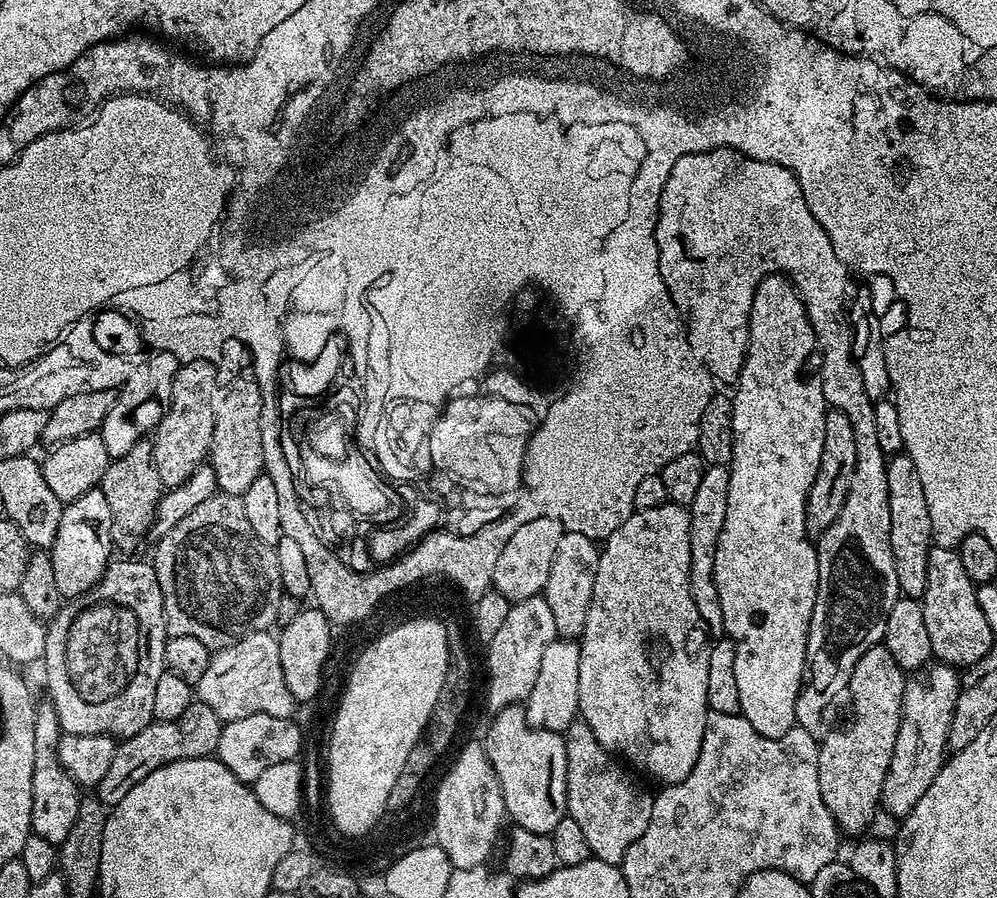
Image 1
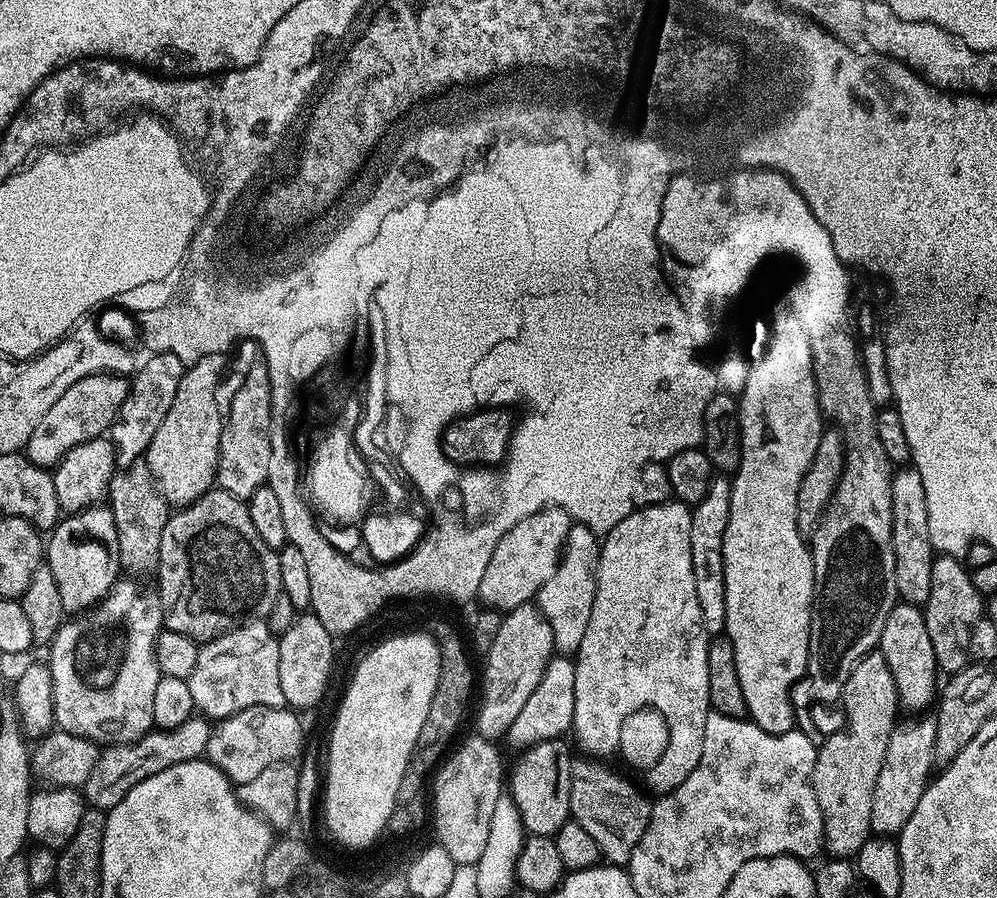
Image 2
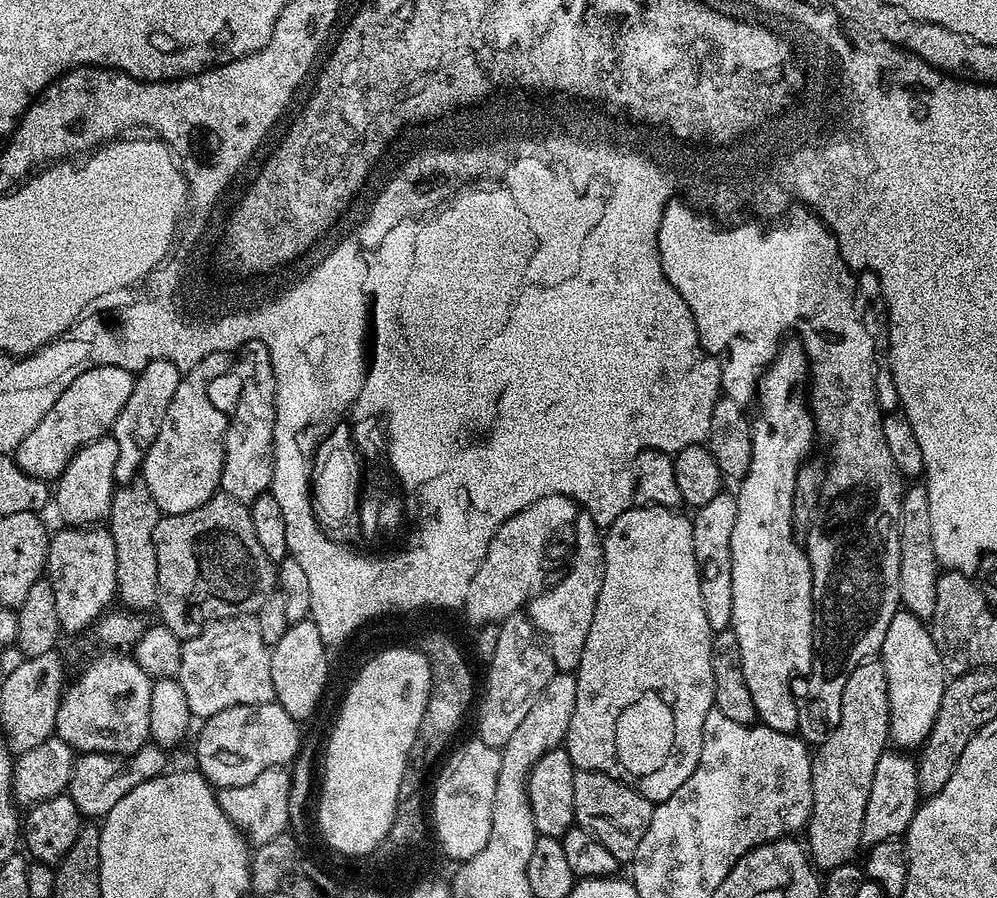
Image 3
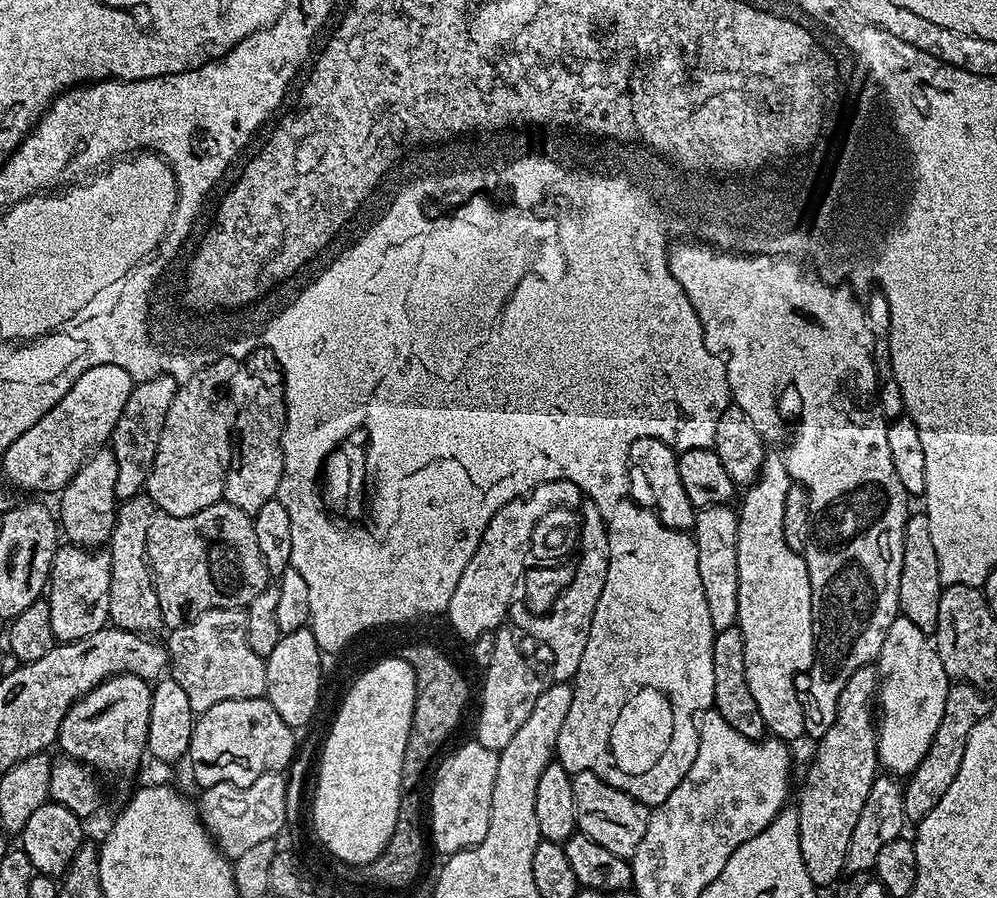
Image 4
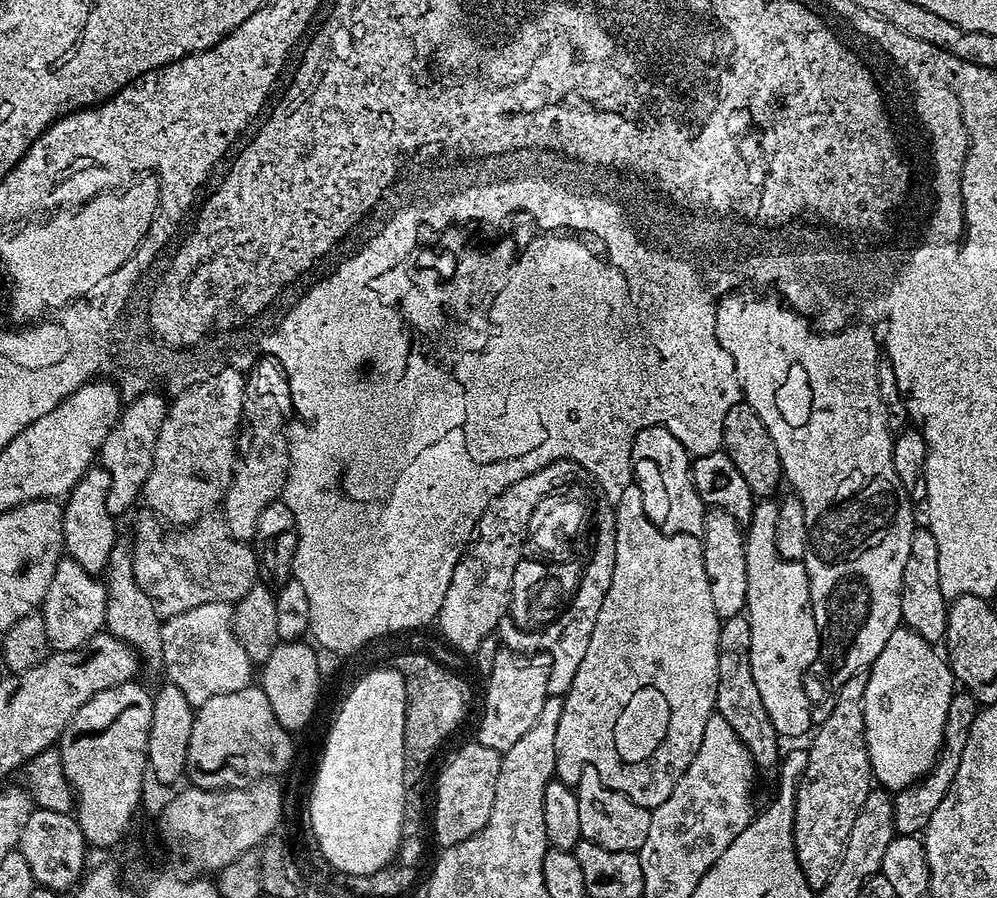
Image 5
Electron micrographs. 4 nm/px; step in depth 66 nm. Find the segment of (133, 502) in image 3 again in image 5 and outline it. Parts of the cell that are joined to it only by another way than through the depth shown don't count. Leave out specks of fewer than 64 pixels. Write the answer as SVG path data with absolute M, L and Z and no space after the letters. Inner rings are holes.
M117 542L110 554L110 562L106 569L106 587L108 601L106 602L106 618L104 628L112 636L118 637L123 644L128 644L137 657L145 665L159 669L163 665L162 658L162 616L159 616L158 605L151 600L138 586L134 578L132 562L132 546L128 542Z

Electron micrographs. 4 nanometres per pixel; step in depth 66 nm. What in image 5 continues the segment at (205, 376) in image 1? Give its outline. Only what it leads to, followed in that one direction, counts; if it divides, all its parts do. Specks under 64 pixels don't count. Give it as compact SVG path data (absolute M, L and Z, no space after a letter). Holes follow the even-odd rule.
M227 366L205 381L186 388L167 405L142 500L169 525L187 526L209 515L228 492L236 467L236 438L244 409L246 379L243 371L235 372L233 368Z

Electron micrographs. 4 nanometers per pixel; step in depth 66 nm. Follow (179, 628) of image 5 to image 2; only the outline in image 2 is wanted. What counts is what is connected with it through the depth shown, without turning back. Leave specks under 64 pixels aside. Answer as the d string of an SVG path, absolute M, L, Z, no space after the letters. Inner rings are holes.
M245 622L230 632L215 636L213 640L205 640L198 647L198 658L194 662L194 670L187 678L190 686L190 698L195 709L207 719L214 722L233 716L240 710L250 706L270 706L281 708L285 705L282 698L282 686L278 682L278 650L280 641L277 633L268 629L264 622Z

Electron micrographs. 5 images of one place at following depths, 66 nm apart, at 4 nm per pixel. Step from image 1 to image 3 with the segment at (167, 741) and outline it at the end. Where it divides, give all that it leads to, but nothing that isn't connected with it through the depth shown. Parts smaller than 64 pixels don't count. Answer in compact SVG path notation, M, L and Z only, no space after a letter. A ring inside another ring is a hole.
M149 742L129 756L111 756L105 752L85 752L75 757L67 784L66 795L78 806L81 817L97 816L103 818L120 799L126 798L134 786L142 786L155 776L164 775L168 764L169 753L159 745Z

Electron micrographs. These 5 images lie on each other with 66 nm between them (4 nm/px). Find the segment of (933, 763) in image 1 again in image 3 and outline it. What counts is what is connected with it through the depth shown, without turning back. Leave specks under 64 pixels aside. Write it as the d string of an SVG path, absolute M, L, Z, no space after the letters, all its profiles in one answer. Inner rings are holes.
M885 750L874 766L874 782L870 782L870 798L866 798L866 814L862 817L861 845L871 846L883 840L894 840L907 833L916 809L922 803L917 761L907 751Z

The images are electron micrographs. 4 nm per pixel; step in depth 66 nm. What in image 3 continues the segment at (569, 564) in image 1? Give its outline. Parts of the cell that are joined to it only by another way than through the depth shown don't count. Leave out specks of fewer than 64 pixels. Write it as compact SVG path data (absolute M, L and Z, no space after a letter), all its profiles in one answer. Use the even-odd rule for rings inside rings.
M583 510L577 511L574 531L576 541L572 544L572 565L569 566L568 573L553 588L545 587L539 594L533 595L526 605L529 613L564 612L565 618L572 620L572 624L563 624L560 620L554 621L552 637L546 640L546 647L551 652L557 669L571 673L575 673L576 667L580 665L582 646L586 646L586 634L590 630L590 622L594 622L594 606L598 602L598 590L602 590L604 577L604 541L601 529L594 522L592 515Z

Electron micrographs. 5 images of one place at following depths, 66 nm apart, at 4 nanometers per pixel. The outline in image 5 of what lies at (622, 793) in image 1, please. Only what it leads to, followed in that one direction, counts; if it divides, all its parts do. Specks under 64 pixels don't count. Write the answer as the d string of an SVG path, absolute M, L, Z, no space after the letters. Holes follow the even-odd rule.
M584 767L575 785L578 798L578 826L580 835L592 844L602 846L602 850L626 850L639 853L646 842L646 833L650 831L649 809L638 806L630 798L602 782L596 770Z

